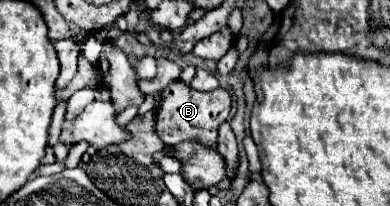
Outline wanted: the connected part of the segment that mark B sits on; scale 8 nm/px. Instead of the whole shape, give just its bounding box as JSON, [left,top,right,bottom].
[156,81,230,149]

